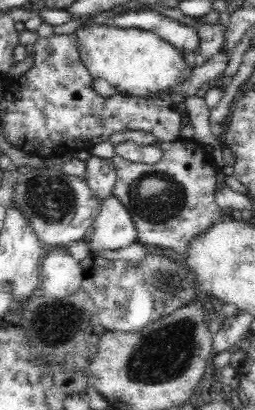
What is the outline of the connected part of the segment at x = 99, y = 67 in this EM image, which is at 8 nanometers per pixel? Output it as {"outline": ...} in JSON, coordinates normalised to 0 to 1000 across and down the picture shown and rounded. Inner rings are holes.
{"outline":[[[369,56],[306,66],[294,80],[318,146],[365,193],[416,195],[510,234],[608,237],[627,220],[702,205],[749,171],[702,124],[592,76]]]}

